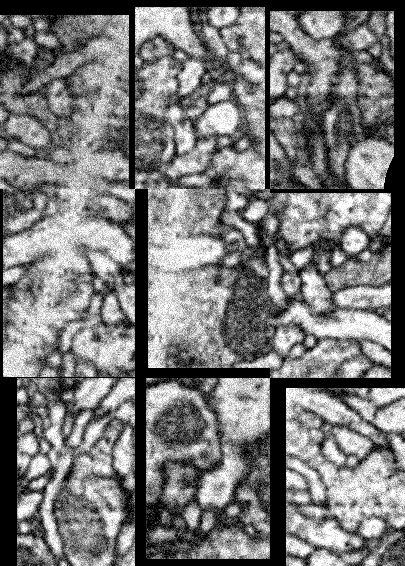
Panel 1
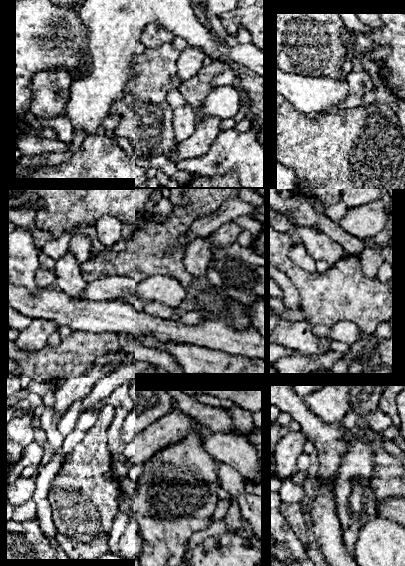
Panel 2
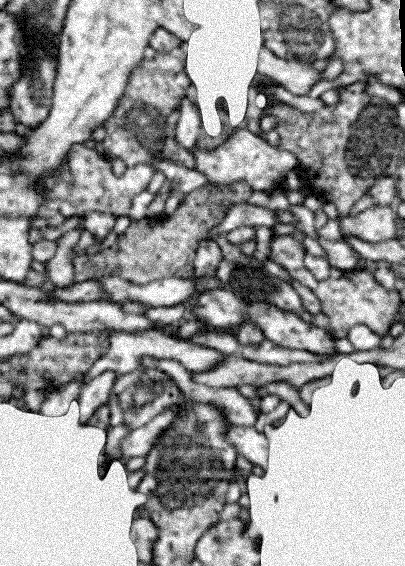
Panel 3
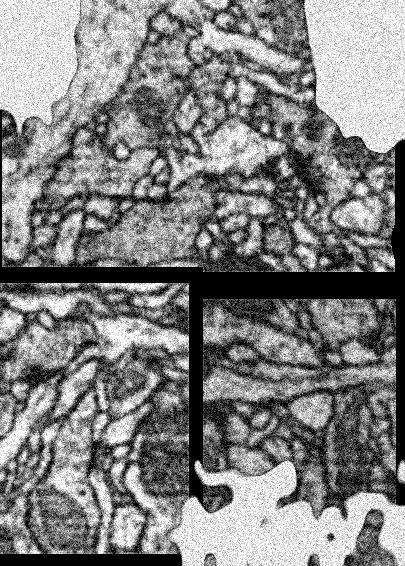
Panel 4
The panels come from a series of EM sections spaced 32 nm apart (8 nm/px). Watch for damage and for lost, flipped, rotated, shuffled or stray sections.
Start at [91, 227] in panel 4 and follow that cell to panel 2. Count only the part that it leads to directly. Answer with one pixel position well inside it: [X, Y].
[81, 245]

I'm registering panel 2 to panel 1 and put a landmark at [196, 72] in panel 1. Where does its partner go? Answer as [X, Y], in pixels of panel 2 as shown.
[196, 57]

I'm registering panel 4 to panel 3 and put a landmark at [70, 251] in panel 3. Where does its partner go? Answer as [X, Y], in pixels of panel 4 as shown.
[72, 234]

